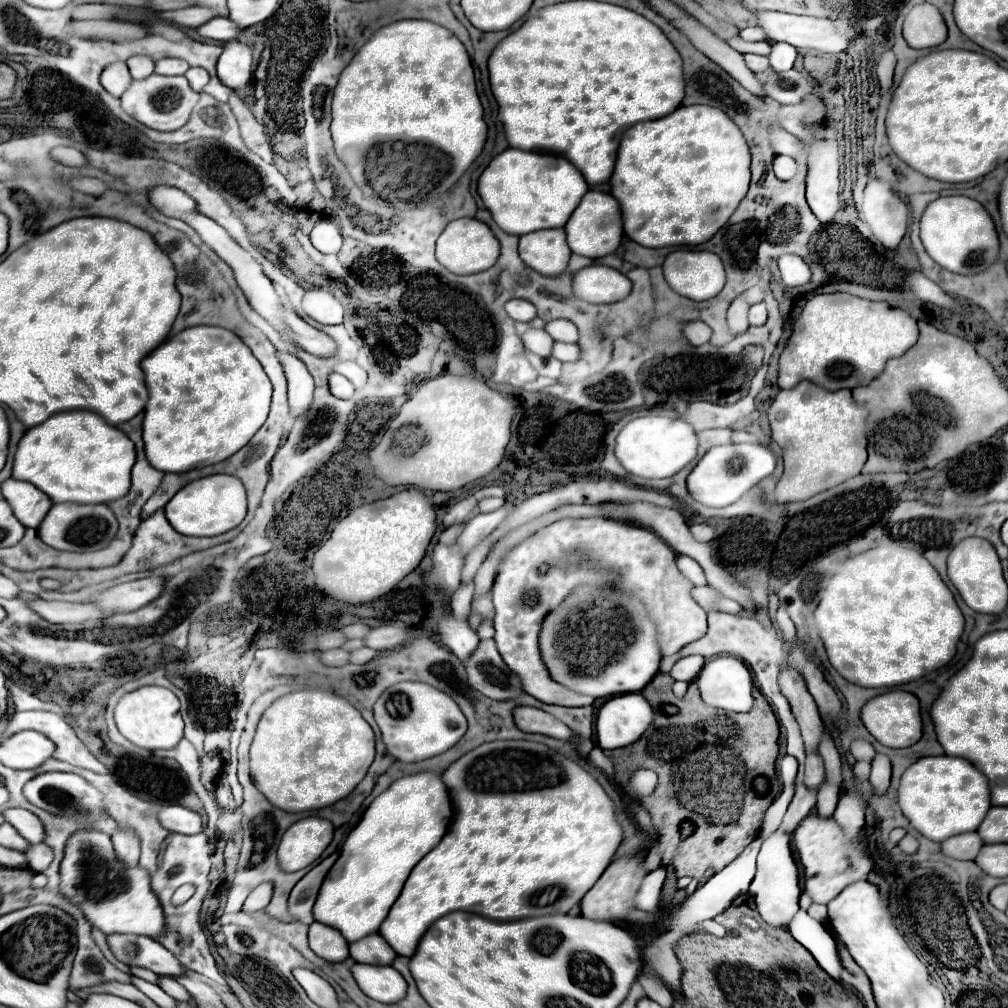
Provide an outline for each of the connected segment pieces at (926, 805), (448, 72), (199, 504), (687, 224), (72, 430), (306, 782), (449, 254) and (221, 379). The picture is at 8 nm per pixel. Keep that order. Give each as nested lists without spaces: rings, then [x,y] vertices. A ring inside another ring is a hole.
[[[953,756],[919,758],[901,778],[899,806],[917,832],[933,842],[943,842],[949,836],[977,830],[977,824],[981,824],[991,808],[989,782],[969,760]]]
[[[399,20],[377,30],[339,76],[333,96],[331,134],[337,158],[347,166],[349,174],[367,196],[373,192],[365,188],[365,156],[375,144],[383,142],[421,142],[443,150],[451,158],[451,172],[443,180],[459,180],[483,152],[487,140],[483,106],[477,96],[475,72],[465,46],[447,28],[429,20]]]
[[[213,474],[189,482],[165,506],[165,516],[169,524],[183,536],[219,536],[239,526],[245,514],[247,514],[245,486],[241,484],[241,480],[229,474]]]
[[[679,106],[665,118],[631,126],[623,134],[615,172],[611,176],[611,194],[621,204],[625,234],[647,248],[663,248],[669,246],[669,242],[675,246],[695,246],[707,242],[745,198],[751,182],[749,164],[751,152],[741,136],[741,130],[719,108]]]
[[[73,410],[53,414],[45,424],[33,426],[25,432],[25,436],[17,444],[15,462],[13,462],[13,478],[31,482],[33,486],[41,488],[55,504],[61,502],[75,502],[75,504],[107,504],[119,500],[129,492],[131,484],[131,468],[135,464],[135,446],[133,442],[115,426],[107,424],[89,410]]]
[[[299,690],[277,698],[261,716],[251,744],[251,776],[255,786],[271,804],[285,812],[305,812],[325,808],[345,798],[367,774],[375,758],[375,734],[357,708],[331,690]]]
[[[459,218],[447,224],[443,234],[437,240],[437,260],[453,274],[477,274],[491,268],[497,262],[499,244],[491,228],[477,218]]]
[[[191,326],[167,338],[141,360],[149,402],[143,418],[143,442],[149,464],[161,472],[187,472],[195,464],[215,464],[241,450],[263,426],[271,406],[271,382],[239,336],[217,326]]]

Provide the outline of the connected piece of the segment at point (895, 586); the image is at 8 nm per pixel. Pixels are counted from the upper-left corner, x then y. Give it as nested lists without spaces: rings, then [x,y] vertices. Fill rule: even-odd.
[[[879,546],[849,558],[831,578],[817,606],[815,620],[831,666],[847,682],[863,688],[891,688],[945,666],[955,656],[957,642],[965,628],[965,618],[955,596],[939,572],[925,556],[901,546]]]

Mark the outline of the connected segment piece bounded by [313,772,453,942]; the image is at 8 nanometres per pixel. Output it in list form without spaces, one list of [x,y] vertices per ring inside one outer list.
[[[419,772],[395,780],[383,794],[379,794],[369,804],[361,822],[349,832],[339,860],[329,870],[321,886],[319,898],[313,908],[315,920],[337,928],[347,942],[355,942],[371,932],[377,932],[379,924],[385,920],[389,908],[397,900],[409,872],[427,852],[431,852],[441,842],[441,838],[449,828],[451,818],[453,818],[453,806],[445,784],[441,784],[441,772]]]

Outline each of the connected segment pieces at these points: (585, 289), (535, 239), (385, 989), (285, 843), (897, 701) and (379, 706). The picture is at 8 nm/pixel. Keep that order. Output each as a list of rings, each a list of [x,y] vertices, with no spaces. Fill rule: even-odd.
[[[587,266],[573,276],[573,292],[585,302],[611,304],[631,292],[629,278],[609,266]]]
[[[537,230],[521,236],[519,256],[529,268],[541,272],[541,276],[561,276],[571,258],[565,230]]]
[[[353,964],[351,968],[353,978],[357,980],[359,988],[373,1000],[383,1004],[395,1004],[405,998],[407,982],[393,966],[367,966],[367,964]]]
[[[319,816],[297,820],[279,844],[279,866],[285,872],[301,870],[313,864],[333,840],[333,824]]]
[[[895,690],[895,692],[885,692],[881,696],[875,696],[863,706],[861,712],[863,724],[867,730],[883,744],[889,748],[907,748],[919,742],[923,734],[923,722],[921,722],[921,712],[919,712],[919,700],[911,692]]]
[[[399,682],[387,688],[373,706],[387,750],[401,762],[419,762],[455,746],[467,730],[467,720],[451,696],[425,682]]]

